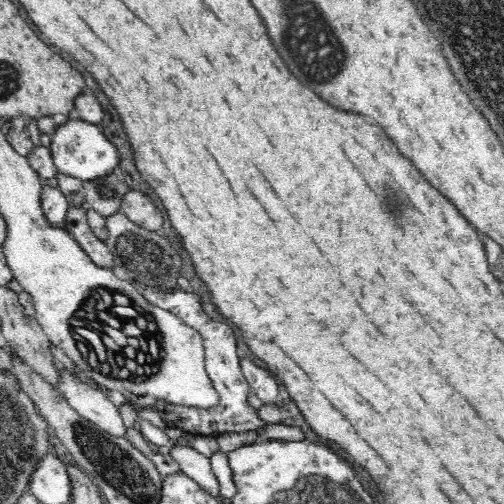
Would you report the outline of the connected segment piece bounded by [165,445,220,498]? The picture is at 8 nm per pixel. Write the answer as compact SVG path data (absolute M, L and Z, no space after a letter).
M168 445L165 451L179 464L180 472L189 476L214 498L220 495L218 479L211 469L208 457L198 453L189 445Z

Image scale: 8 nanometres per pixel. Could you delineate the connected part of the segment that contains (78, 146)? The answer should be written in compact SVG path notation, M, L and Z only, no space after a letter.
M74 115L64 124L56 126L51 136L50 152L56 163L58 172L80 178L80 180L96 180L100 176L108 176L118 166L118 147L104 136L102 129L95 124L88 124Z

